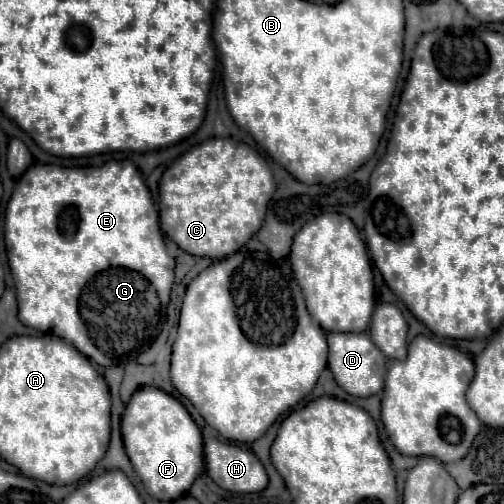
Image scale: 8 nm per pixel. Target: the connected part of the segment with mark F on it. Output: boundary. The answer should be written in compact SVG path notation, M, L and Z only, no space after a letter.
M138 389L126 405L121 432L126 455L152 497L160 501L174 501L190 489L204 465L202 433L180 401L162 389Z

